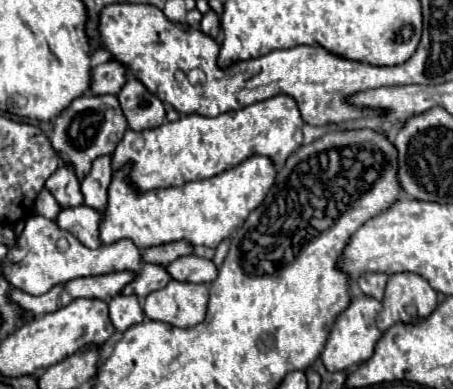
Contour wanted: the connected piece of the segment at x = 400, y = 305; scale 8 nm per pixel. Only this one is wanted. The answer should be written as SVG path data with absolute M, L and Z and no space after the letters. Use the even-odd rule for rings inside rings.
M395 273L387 281L383 309L377 315L377 327L387 331L397 321L427 317L437 305L437 293L417 273Z

